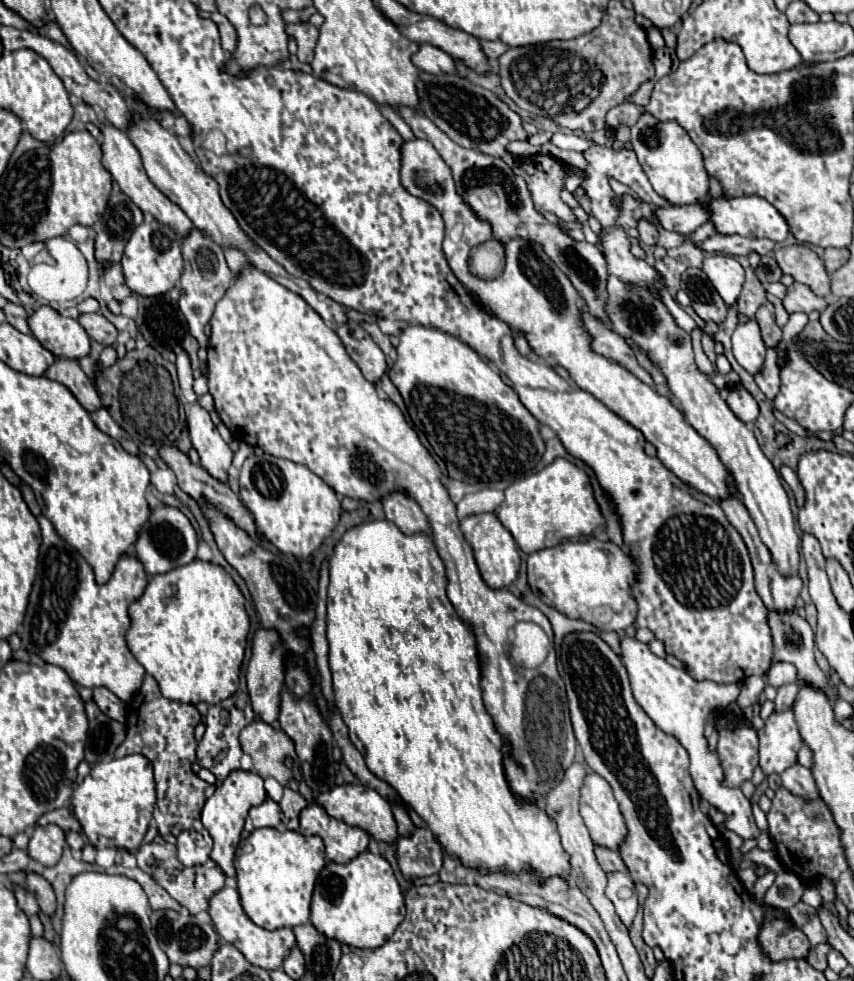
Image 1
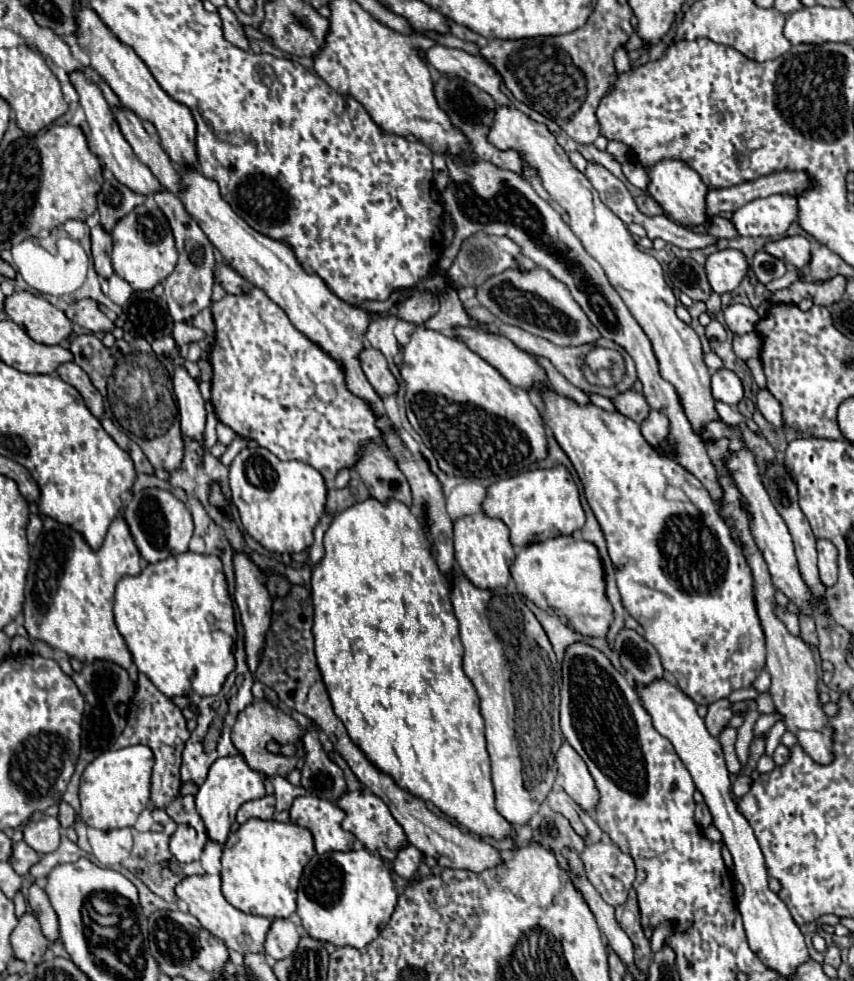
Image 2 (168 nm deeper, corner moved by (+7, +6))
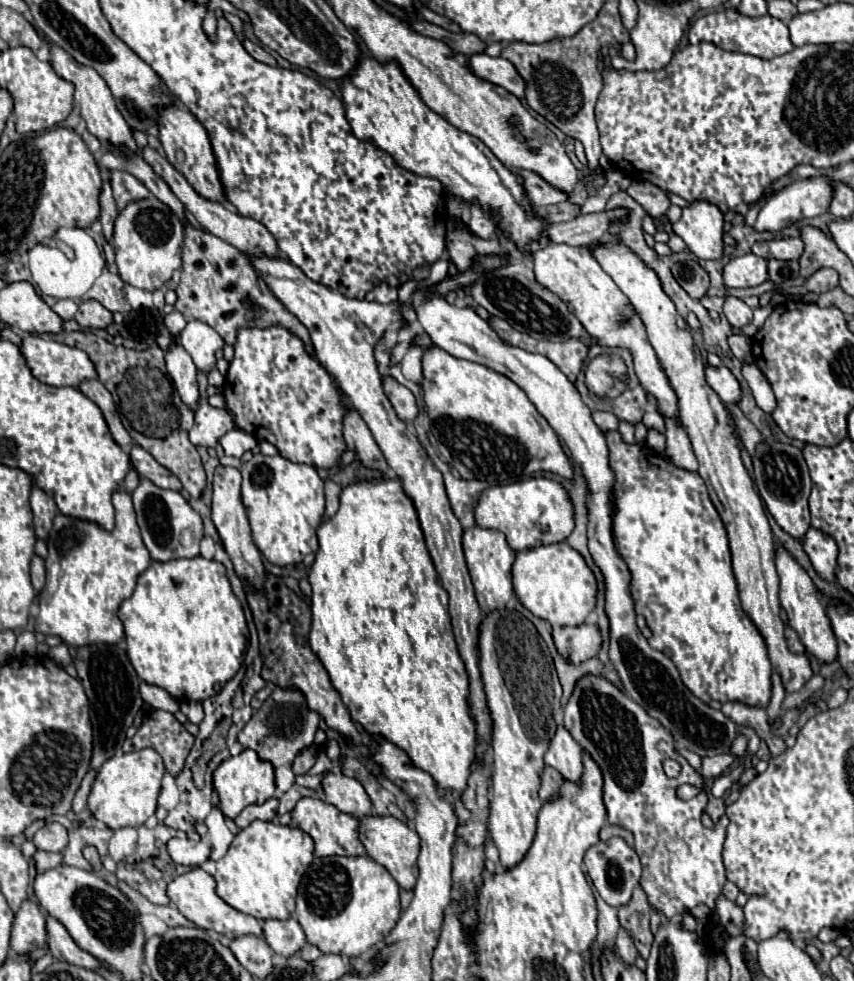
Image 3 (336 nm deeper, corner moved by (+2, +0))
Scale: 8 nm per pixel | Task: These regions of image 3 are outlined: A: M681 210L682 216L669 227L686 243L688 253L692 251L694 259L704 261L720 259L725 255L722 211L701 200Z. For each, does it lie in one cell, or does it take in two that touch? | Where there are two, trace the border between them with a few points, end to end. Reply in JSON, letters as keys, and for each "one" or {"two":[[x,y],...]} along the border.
{"A":"one"}

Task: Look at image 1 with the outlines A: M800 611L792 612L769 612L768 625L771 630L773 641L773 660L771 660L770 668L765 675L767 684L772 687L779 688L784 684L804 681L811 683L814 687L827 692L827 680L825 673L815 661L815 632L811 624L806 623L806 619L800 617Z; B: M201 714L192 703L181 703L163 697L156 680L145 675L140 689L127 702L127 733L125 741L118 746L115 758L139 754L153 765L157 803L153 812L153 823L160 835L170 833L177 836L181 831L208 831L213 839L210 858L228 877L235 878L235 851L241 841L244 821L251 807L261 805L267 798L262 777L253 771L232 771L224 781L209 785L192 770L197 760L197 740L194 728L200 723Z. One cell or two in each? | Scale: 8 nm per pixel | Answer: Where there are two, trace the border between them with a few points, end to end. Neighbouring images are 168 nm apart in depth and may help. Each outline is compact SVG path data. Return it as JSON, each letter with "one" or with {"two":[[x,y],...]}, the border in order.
{"A":{"two":[[773,660],[790,662],[795,667],[798,678]]},"B":{"two":[[216,785],[200,811],[201,823],[206,830]]}}

